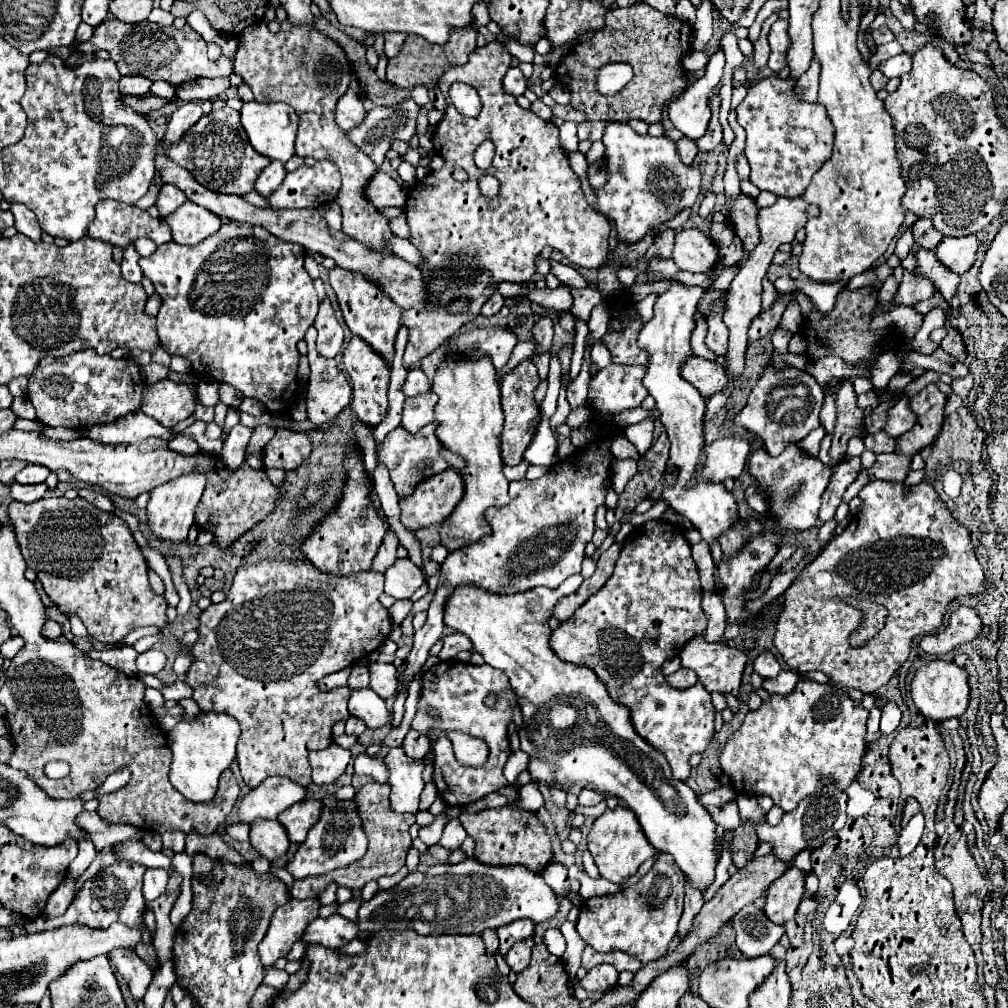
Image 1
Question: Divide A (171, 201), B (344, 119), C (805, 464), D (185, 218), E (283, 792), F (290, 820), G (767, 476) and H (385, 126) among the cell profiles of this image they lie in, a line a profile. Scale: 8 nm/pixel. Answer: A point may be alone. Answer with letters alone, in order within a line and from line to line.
A
B
C G
D
E
F
H

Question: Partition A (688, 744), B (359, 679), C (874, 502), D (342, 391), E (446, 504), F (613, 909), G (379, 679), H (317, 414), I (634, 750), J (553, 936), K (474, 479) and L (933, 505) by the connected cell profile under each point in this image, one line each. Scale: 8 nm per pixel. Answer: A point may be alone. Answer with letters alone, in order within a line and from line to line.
A
B
C L
D H
E
F
G
I
J
K

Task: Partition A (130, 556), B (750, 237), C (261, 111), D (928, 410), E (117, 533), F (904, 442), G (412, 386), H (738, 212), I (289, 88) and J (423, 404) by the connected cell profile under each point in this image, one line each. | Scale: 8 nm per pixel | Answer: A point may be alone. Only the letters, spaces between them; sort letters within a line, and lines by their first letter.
A E
B H
C
D F
G
I
J

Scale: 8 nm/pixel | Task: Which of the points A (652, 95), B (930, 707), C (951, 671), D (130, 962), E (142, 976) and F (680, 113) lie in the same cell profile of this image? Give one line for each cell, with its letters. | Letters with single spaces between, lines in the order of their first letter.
A
B C
D E
F

